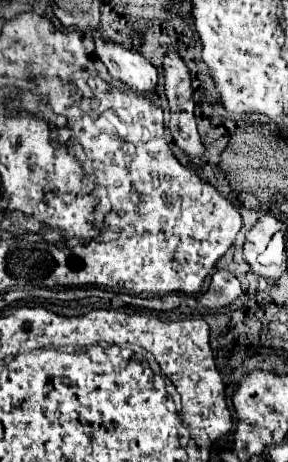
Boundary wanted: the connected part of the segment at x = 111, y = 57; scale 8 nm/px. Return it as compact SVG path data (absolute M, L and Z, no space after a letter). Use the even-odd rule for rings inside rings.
M94 33L96 55L108 67L110 75L134 91L156 91L158 71L142 55L114 45Z

